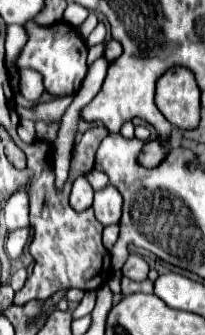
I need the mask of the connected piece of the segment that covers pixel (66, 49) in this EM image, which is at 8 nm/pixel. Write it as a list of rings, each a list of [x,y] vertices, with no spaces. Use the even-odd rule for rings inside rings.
[[[28,21],[28,23],[24,23],[24,29],[28,35],[28,41],[22,47],[20,55],[16,57],[16,65],[38,69],[44,75],[46,91],[54,97],[76,93],[88,71],[88,65],[86,65],[88,47],[82,41],[82,37],[76,33],[76,29],[72,25],[68,25],[66,21],[58,21],[50,27],[42,27],[34,21]]]

